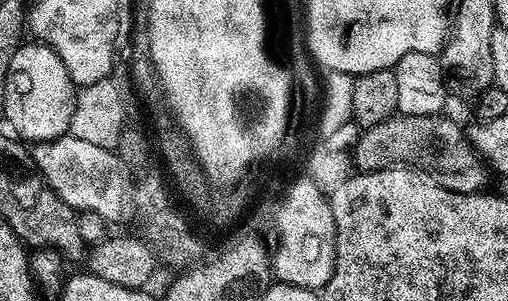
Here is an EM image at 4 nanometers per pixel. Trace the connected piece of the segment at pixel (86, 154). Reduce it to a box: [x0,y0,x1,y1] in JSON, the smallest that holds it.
[31,133,127,220]

